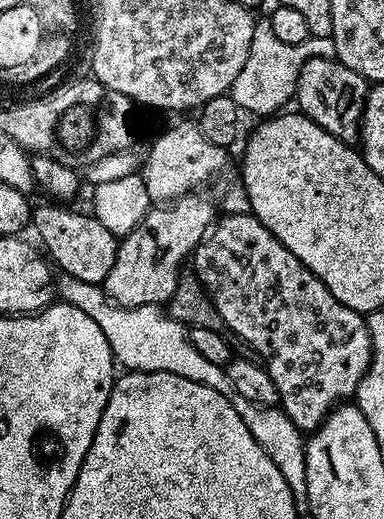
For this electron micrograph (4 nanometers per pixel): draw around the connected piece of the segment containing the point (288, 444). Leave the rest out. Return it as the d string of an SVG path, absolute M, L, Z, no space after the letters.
M61 274L54 283L55 290L63 302L74 305L86 313L98 324L98 329L106 333L106 341L110 341L112 358L128 371L165 371L178 377L186 377L190 381L198 381L218 393L222 393L234 405L238 417L246 421L246 429L250 429L254 441L262 445L262 453L278 465L278 473L286 477L286 485L290 485L292 496L297 501L307 500L306 493L306 457L304 456L305 436L296 428L294 421L279 406L259 407L254 401L246 401L234 385L230 385L227 370L219 363L206 361L198 349L188 340L188 331L184 324L172 318L163 306L147 303L141 307L117 307L111 302L101 284L78 281L78 277Z

